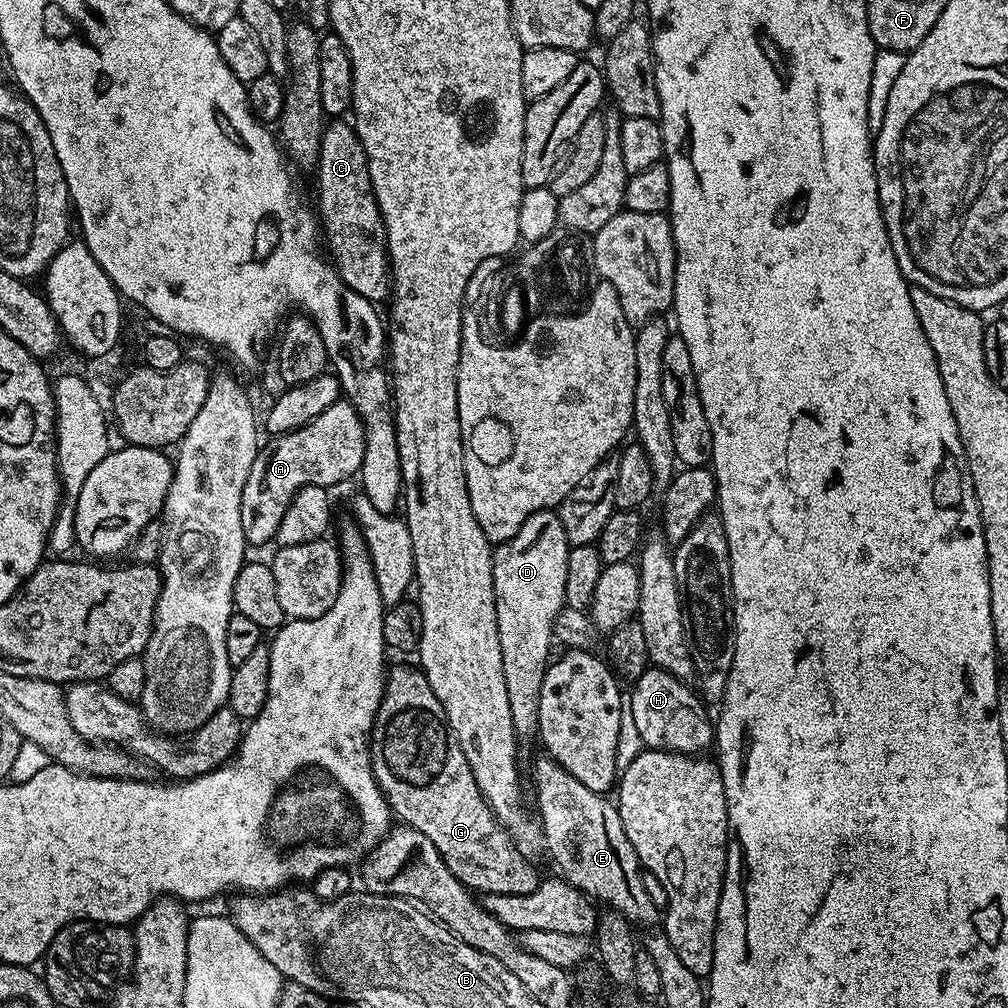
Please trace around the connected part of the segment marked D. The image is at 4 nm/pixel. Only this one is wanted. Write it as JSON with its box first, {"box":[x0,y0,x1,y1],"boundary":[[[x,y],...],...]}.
{"box":[492,510,569,741],"boundary":[[[545,510],[536,512],[530,518],[526,518],[526,522],[522,522],[522,526],[518,530],[518,534],[514,534],[514,538],[510,538],[504,544],[499,545],[492,553],[492,573],[494,574],[494,598],[496,599],[496,613],[498,614],[498,638],[502,646],[502,674],[506,674],[506,698],[510,698],[510,714],[514,722],[514,730],[517,737],[521,741],[528,740],[537,735],[540,723],[538,722],[538,702],[542,694],[542,678],[544,672],[548,669],[550,663],[550,655],[548,651],[554,648],[554,637],[552,635],[552,622],[558,618],[558,614],[566,605],[564,603],[564,587],[566,586],[566,558],[568,557],[569,542],[566,538],[566,530],[562,530],[562,522],[559,515],[555,511]]]}

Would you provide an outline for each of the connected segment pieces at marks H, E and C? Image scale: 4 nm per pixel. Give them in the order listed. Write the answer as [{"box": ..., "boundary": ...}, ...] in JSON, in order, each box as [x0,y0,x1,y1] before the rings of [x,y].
[{"box":[629,666,714,755],"boundary":[[[651,666],[633,681],[629,691],[633,721],[647,749],[699,755],[713,745],[714,724],[706,712],[707,705],[693,687],[688,687],[685,681],[675,678],[668,671]]]},{"box":[532,755,658,925],"boundary":[[[541,755],[541,760],[532,768],[532,780],[536,783],[536,808],[540,811],[540,828],[544,831],[544,844],[552,855],[554,863],[560,867],[559,875],[572,884],[578,891],[593,901],[604,903],[605,909],[617,912],[633,925],[657,923],[658,908],[644,885],[642,865],[634,846],[630,846],[630,838],[626,838],[626,830],[622,830],[622,818],[619,807],[607,799],[607,795],[590,790],[590,786],[582,786],[578,778],[566,774],[551,756]]]},{"box":[314,118,390,302],"boundary":[[[336,118],[325,123],[314,175],[316,188],[320,191],[318,220],[336,272],[345,286],[362,294],[362,298],[373,302],[387,301],[390,296],[390,265],[384,219],[374,198],[366,150],[355,127],[347,119]]]}]

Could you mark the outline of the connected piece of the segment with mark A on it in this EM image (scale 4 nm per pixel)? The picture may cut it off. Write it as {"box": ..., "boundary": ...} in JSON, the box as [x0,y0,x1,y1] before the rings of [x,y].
{"box":[242,398,366,545],"boundary":[[[347,398],[334,402],[334,406],[326,406],[318,418],[306,422],[298,430],[284,432],[280,436],[272,436],[261,447],[254,458],[254,466],[250,466],[250,474],[246,477],[246,486],[242,486],[242,534],[249,545],[272,544],[278,534],[278,526],[282,523],[282,514],[286,514],[286,506],[290,506],[290,498],[302,490],[310,482],[325,486],[340,484],[357,475],[362,466],[362,454],[366,450],[364,441],[364,424],[356,413],[356,408]]]}

